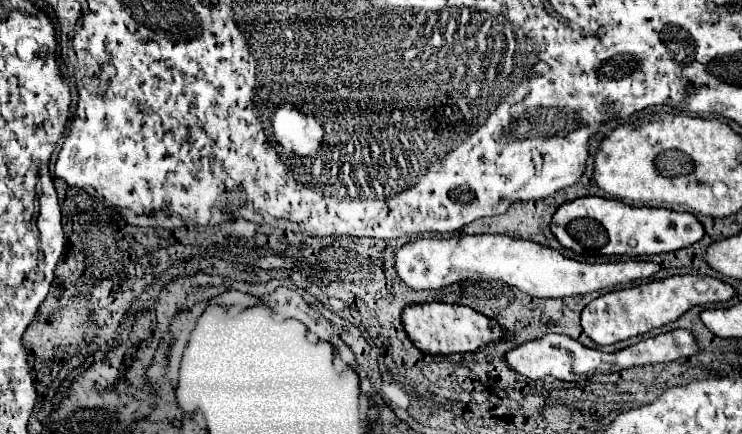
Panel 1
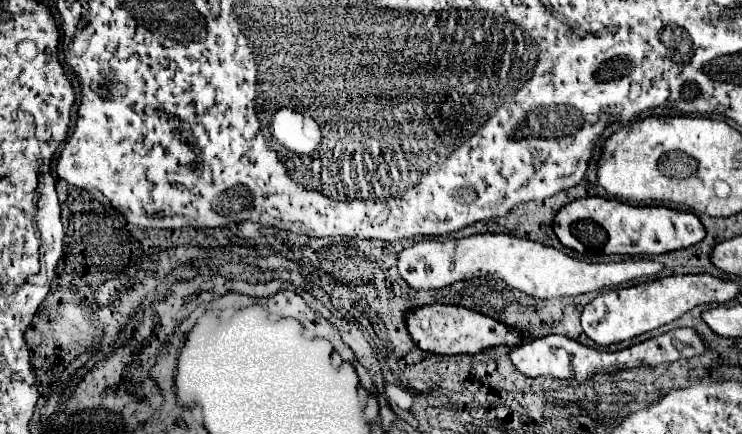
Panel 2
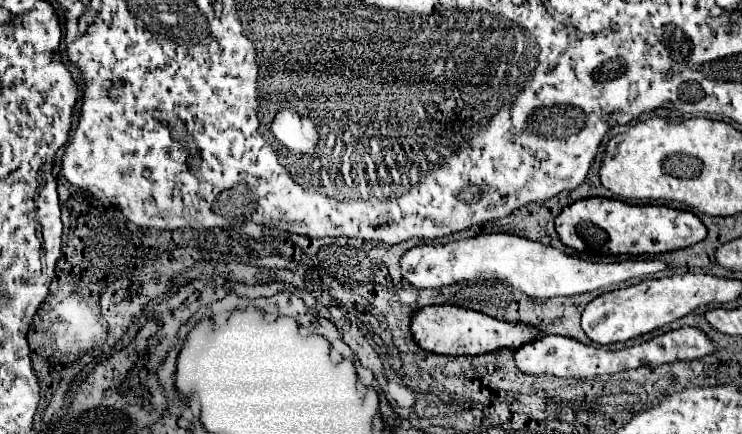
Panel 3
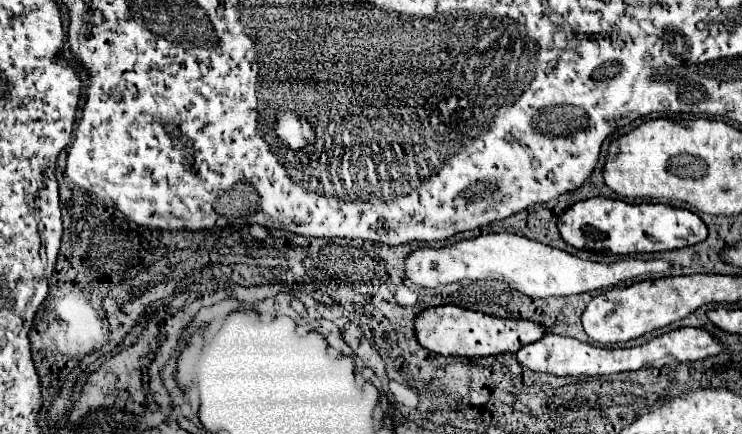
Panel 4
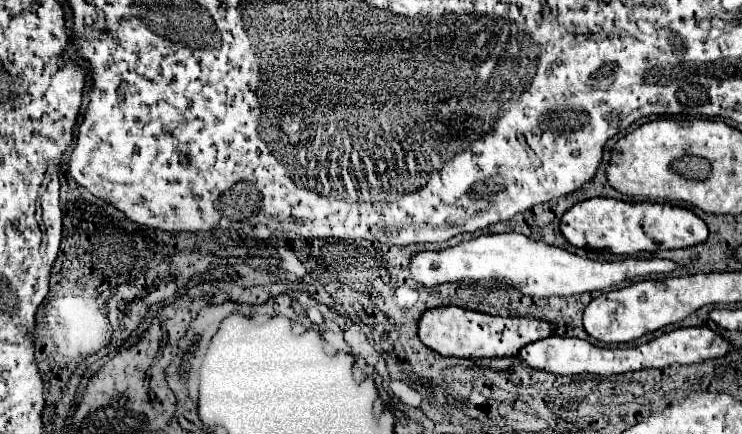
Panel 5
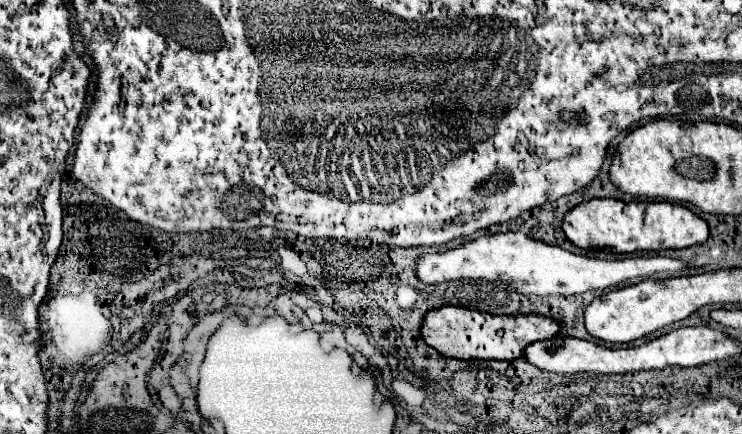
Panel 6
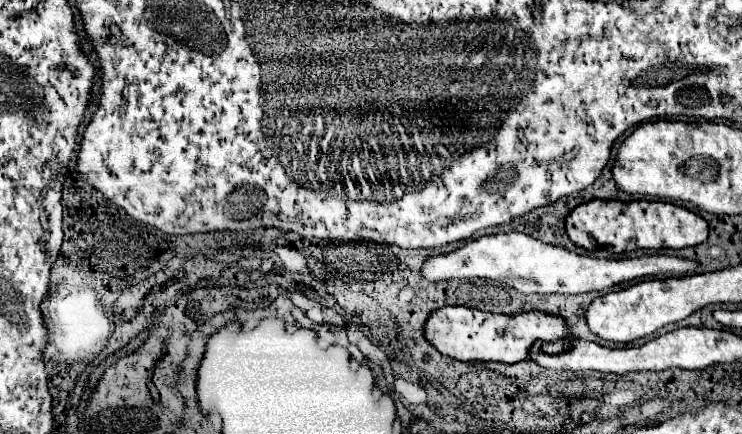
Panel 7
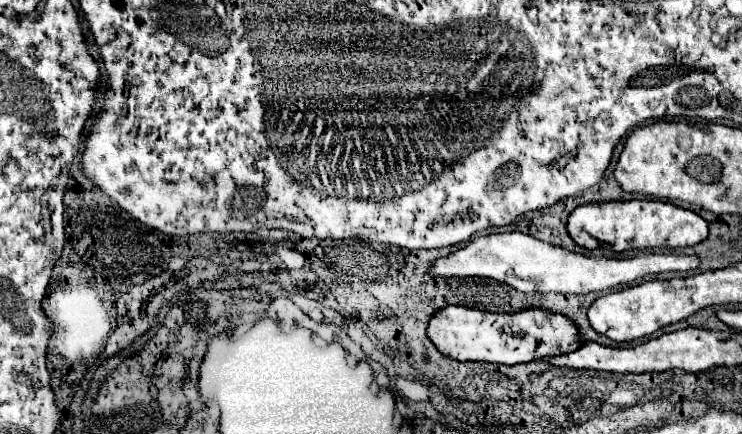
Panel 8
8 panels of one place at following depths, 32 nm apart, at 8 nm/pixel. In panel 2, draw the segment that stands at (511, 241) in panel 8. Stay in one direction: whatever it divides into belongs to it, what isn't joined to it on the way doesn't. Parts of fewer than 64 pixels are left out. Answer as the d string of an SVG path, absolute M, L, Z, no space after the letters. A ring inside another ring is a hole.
M476 234L460 240L422 240L398 256L400 276L414 290L432 290L444 288L458 280L504 280L508 286L518 288L534 298L554 298L554 296L578 296L600 288L620 286L628 280L648 278L658 274L664 266L654 260L624 260L614 264L590 264L584 260L576 260L566 256L564 252L542 246L538 242L518 238L512 234Z

